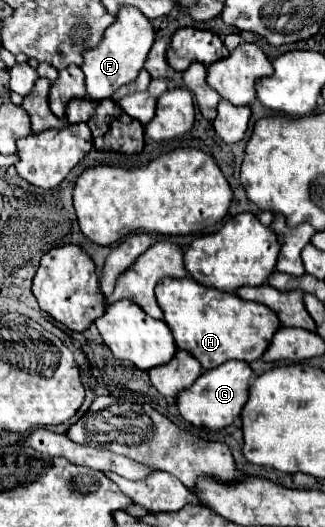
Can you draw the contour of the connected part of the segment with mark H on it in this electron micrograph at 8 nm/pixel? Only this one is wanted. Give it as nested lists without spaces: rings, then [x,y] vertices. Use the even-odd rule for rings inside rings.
[[[167,277],[155,287],[155,295],[177,347],[189,351],[203,365],[203,369],[219,367],[231,359],[241,359],[245,363],[259,359],[269,347],[273,333],[279,329],[277,315],[267,305],[243,301],[235,293],[207,289],[191,277]]]

